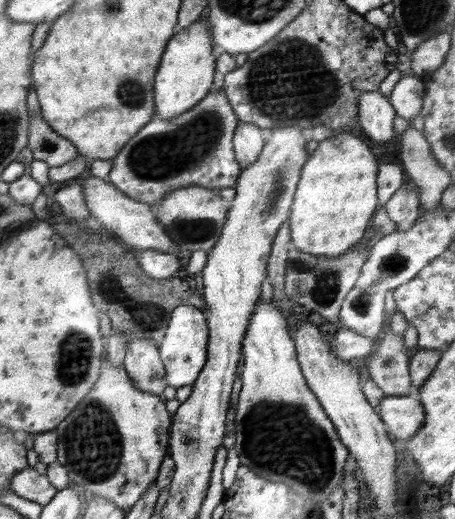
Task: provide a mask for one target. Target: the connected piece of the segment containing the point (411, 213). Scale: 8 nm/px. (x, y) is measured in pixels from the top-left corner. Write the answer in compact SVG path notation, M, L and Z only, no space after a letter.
M410 184L409 189L400 188L386 202L384 209L388 216L396 222L397 233L406 232L422 216L418 191L415 190L413 184Z

